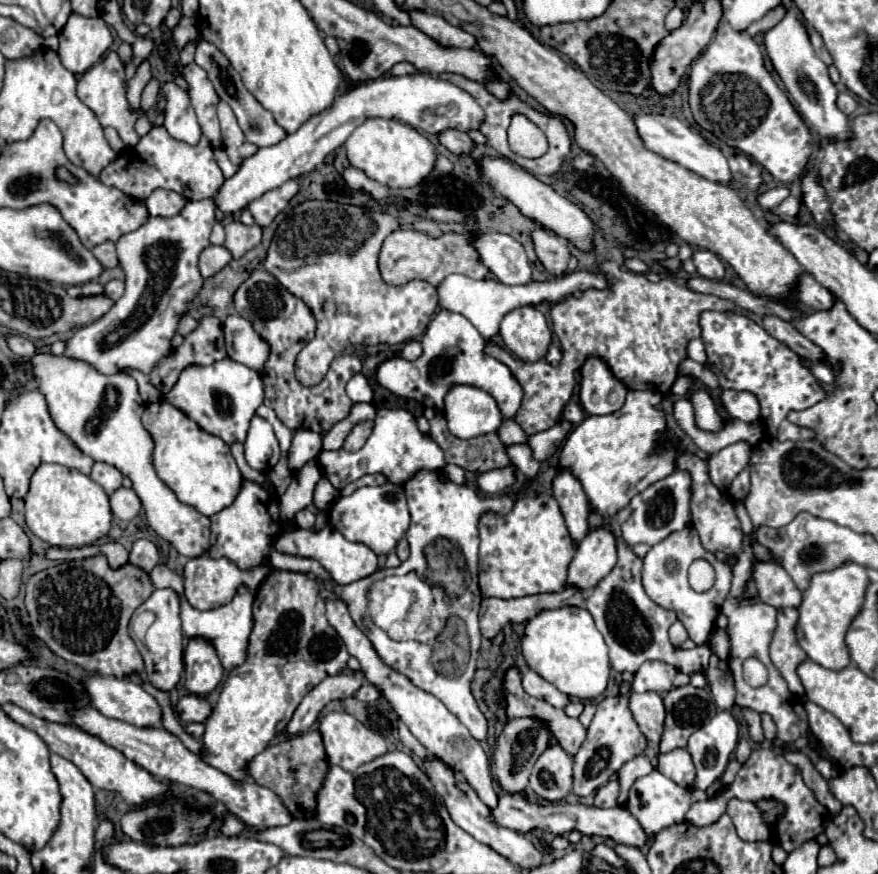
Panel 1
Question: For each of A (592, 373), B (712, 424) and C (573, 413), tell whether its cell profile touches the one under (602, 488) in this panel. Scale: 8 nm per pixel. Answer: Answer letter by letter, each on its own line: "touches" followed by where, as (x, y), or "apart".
A: touches (613, 411)
B: apart
C: touches (580, 422)

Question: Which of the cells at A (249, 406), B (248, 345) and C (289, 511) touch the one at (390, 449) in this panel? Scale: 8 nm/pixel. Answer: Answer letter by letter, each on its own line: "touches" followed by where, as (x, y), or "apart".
A: apart
B: apart
C: touches (319, 464)

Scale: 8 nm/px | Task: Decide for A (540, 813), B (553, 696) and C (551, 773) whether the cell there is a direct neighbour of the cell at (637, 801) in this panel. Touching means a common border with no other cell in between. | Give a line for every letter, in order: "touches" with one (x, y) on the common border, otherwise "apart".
A: touches (639, 821)
B: apart
C: apart

